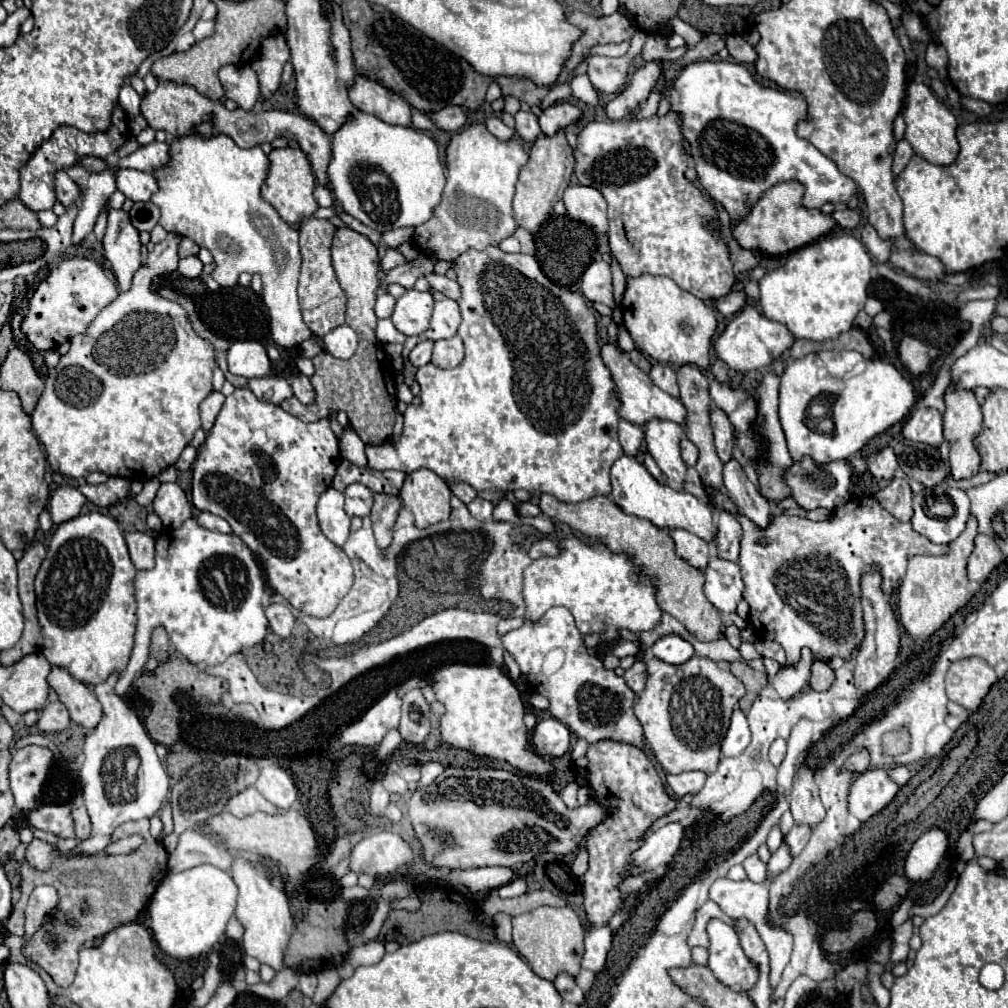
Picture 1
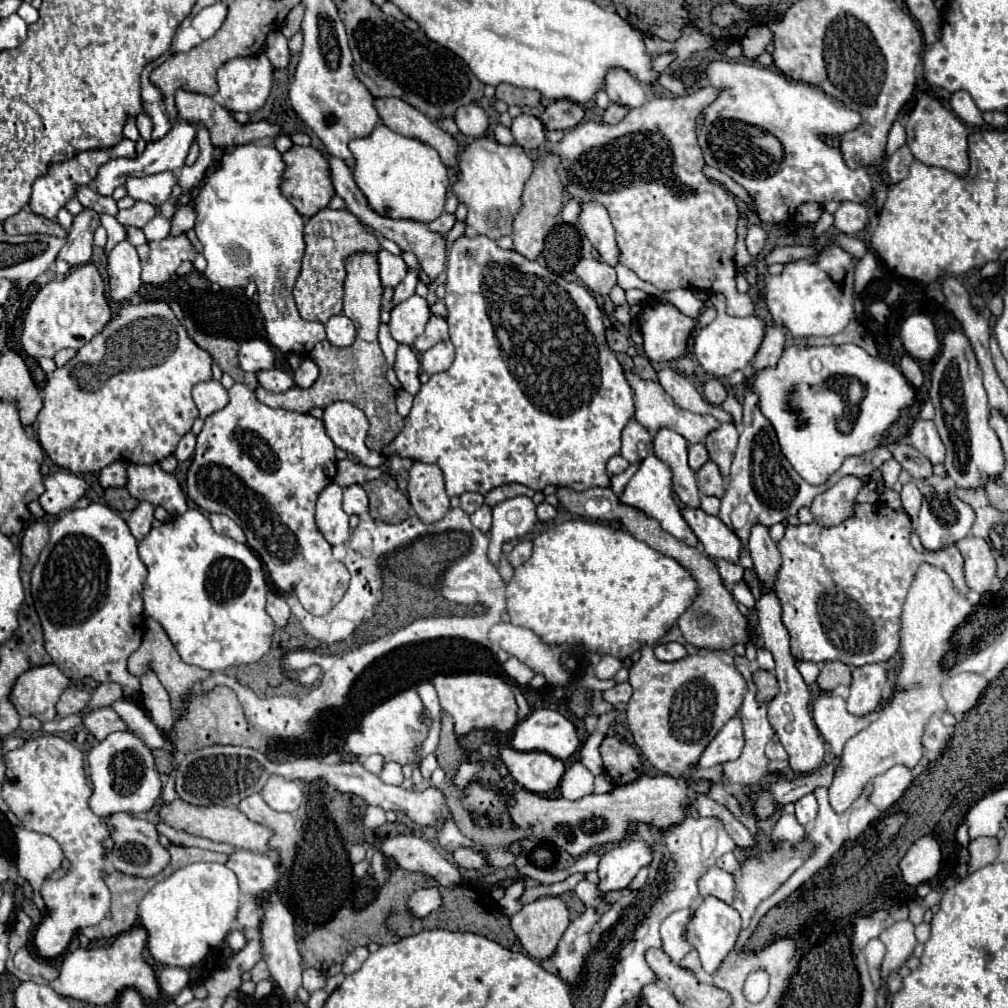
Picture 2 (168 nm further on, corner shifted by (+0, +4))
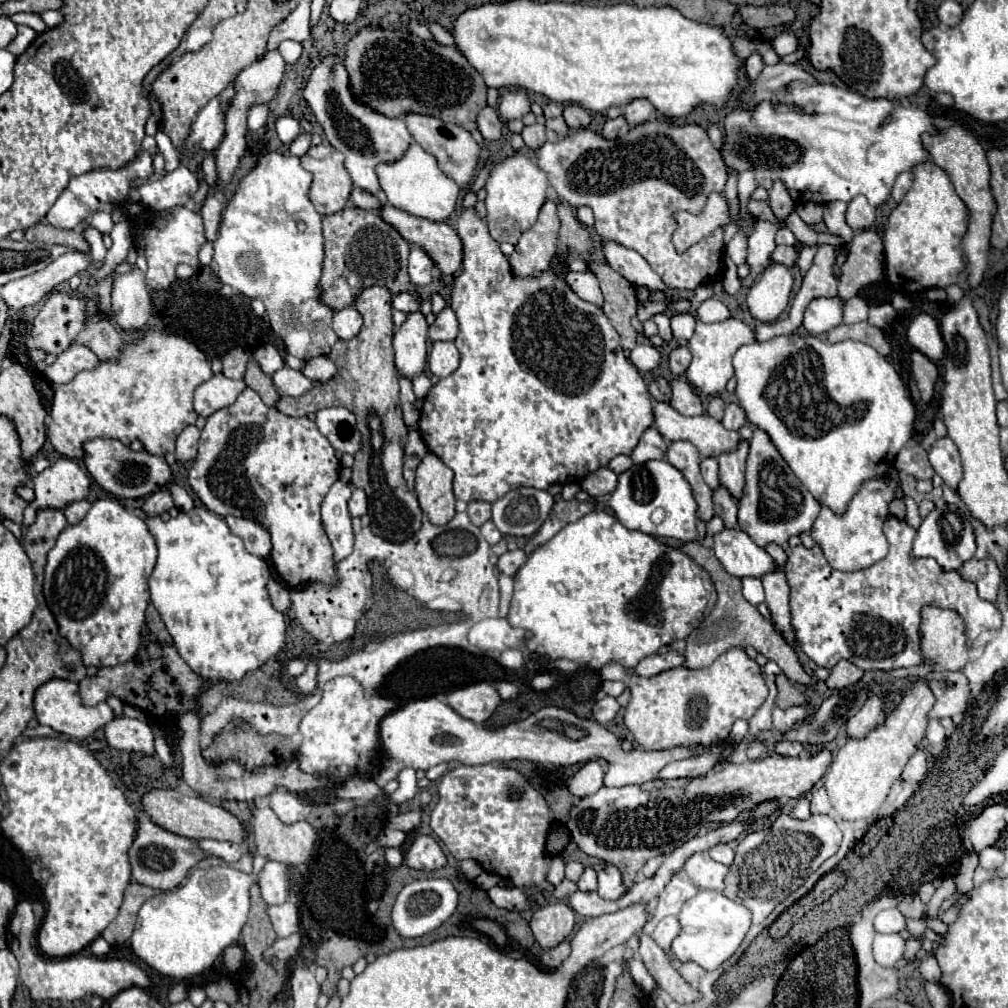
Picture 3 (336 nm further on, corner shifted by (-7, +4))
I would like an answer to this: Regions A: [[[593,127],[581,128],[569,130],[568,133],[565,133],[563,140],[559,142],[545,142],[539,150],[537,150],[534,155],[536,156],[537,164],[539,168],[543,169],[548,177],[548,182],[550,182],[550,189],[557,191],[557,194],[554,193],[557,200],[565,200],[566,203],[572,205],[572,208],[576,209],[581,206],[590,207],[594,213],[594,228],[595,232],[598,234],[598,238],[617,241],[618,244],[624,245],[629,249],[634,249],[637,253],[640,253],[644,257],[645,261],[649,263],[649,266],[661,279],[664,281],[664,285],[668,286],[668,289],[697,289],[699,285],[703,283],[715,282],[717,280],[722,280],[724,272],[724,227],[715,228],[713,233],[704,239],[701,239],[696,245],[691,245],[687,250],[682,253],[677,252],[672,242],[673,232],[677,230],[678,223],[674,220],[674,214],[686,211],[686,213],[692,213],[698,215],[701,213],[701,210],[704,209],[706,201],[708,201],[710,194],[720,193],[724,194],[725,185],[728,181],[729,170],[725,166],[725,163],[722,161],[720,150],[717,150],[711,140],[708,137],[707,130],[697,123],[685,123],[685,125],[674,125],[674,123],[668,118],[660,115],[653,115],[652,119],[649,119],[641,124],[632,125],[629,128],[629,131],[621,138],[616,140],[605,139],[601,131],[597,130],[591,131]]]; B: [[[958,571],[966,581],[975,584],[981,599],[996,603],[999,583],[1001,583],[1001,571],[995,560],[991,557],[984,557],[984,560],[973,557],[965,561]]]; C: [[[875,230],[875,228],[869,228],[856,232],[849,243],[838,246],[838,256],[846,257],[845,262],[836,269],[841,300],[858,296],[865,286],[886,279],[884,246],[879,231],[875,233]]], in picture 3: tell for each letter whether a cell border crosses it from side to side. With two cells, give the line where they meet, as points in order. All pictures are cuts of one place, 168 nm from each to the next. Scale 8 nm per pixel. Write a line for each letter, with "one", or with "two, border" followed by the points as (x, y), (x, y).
A: one
B: one
C: one

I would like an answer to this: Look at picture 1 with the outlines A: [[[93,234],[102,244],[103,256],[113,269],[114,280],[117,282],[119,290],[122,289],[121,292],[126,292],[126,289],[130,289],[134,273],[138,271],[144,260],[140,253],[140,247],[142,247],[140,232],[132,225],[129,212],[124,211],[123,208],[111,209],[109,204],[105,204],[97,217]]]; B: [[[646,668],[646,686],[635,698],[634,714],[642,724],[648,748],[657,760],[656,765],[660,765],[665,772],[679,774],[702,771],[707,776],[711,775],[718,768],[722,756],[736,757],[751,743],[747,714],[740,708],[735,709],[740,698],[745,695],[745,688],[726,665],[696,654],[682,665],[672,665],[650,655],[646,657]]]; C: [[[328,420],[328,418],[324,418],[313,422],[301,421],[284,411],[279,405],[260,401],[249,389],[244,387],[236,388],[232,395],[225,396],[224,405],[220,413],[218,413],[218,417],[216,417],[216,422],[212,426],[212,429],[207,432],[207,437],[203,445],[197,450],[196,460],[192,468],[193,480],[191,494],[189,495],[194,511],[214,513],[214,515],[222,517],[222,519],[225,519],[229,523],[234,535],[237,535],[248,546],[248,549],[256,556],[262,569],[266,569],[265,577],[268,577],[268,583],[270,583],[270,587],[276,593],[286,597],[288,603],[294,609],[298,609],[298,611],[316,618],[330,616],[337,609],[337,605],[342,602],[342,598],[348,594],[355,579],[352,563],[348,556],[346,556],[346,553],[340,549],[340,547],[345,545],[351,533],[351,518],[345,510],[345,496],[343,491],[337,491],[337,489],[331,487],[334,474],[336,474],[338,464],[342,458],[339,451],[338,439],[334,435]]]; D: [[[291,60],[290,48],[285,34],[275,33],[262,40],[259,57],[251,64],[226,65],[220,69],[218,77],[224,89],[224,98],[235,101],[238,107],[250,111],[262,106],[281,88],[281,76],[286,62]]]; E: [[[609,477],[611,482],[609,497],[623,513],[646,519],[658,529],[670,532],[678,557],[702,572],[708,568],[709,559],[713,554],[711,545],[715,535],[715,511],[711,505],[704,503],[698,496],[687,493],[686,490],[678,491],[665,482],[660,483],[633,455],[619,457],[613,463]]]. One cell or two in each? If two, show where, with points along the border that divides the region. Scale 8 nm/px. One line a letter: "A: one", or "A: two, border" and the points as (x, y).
A: two, border (110, 208), (107, 213), (106, 228), (100, 239), (101, 241)
B: two, border (735, 709), (730, 715), (729, 726), (721, 741), (721, 752), (723, 755)
C: two, border (330, 487), (328, 486), (318, 497), (316, 519), (321, 532), (339, 547)
D: two, border (251, 64), (250, 67), (257, 77), (259, 88), (256, 101), (258, 105)
E: two, border (670, 532), (676, 528), (685, 528), (700, 536), (710, 545)

